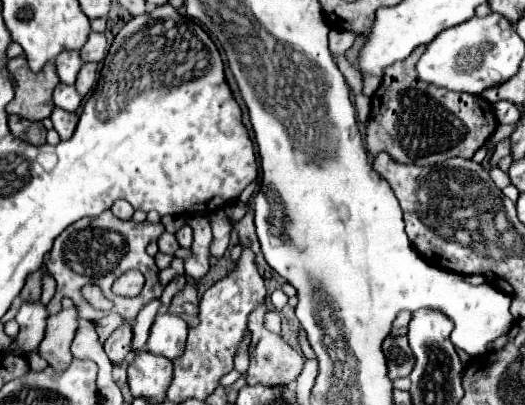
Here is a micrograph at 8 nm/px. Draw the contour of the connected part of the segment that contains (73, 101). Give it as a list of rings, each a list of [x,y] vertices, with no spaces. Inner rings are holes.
[[[60,83],[60,85],[54,89],[54,105],[60,107],[60,109],[76,111],[76,109],[80,107],[80,101],[82,101],[82,97],[78,95],[78,91],[76,91],[72,85]]]

